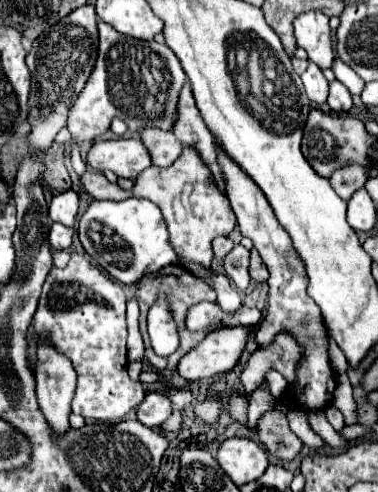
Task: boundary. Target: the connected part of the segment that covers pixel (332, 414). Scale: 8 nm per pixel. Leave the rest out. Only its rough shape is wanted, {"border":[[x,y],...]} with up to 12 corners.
{"border":[[329,405],[325,410],[329,423],[340,431],[345,426],[342,413]]}

